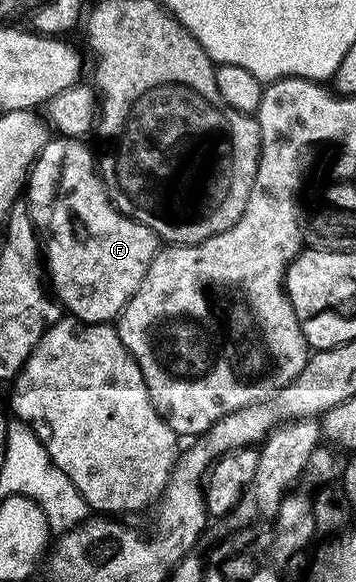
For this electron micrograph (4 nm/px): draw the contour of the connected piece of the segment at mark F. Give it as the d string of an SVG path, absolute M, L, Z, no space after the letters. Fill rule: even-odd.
M61 135L47 140L30 173L29 208L36 214L37 224L46 225L50 236L47 241L45 238L44 247L49 276L54 276L59 289L57 298L70 308L71 318L101 325L113 322L138 294L160 252L160 238L133 216L125 217L110 202L106 185L94 166L94 153L84 142Z

